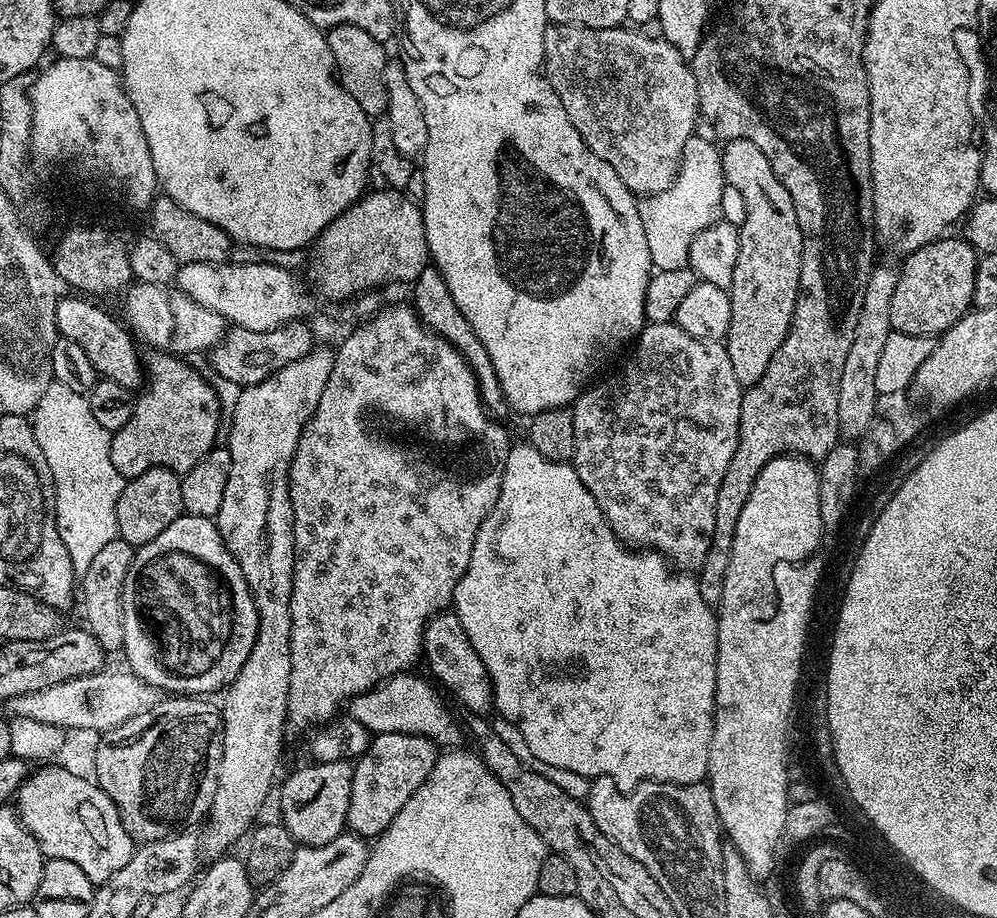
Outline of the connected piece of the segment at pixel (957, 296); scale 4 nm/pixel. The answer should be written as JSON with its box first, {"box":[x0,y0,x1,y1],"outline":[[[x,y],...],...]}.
{"box":[890,238,978,337],"outline":[[[941,238],[922,245],[918,250],[907,253],[903,257],[904,269],[899,269],[894,288],[894,298],[890,298],[890,322],[893,332],[902,334],[922,334],[939,337],[950,326],[957,324],[973,307],[976,294],[976,265],[978,253],[967,239],[948,240]]]}

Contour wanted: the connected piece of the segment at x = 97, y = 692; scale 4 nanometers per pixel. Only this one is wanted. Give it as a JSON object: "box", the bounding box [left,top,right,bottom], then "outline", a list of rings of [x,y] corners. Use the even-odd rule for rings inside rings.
{"box":[7,671,162,734],"outline":[[[108,671],[91,672],[88,676],[79,676],[61,684],[55,684],[41,692],[19,696],[8,701],[7,711],[12,711],[13,717],[33,719],[65,730],[81,728],[84,732],[103,734],[122,726],[122,722],[130,718],[145,716],[162,699],[160,689],[150,686],[132,671]]]}

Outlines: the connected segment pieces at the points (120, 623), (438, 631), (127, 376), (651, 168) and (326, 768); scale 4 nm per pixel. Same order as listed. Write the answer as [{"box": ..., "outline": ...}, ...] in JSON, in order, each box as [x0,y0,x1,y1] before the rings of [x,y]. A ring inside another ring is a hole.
[{"box":[82,539,134,653],"outline":[[[115,539],[106,542],[98,554],[90,561],[90,566],[82,573],[82,596],[84,592],[84,616],[88,619],[87,631],[103,646],[105,653],[119,653],[126,638],[126,622],[122,612],[122,594],[126,574],[132,565],[134,549],[125,540]]]},{"box":[422,610,493,717],"outline":[[[445,610],[428,621],[424,627],[422,656],[426,664],[428,660],[429,670],[436,675],[435,683],[445,693],[448,691],[464,707],[465,713],[487,717],[493,711],[492,679],[482,658],[478,658],[478,650],[470,646],[470,638],[466,638],[466,630],[462,630],[462,622],[458,622],[455,611]]]},{"box":[56,294,146,390],"outline":[[[80,294],[68,295],[72,296],[56,301],[57,333],[63,339],[78,342],[78,346],[82,346],[82,350],[86,350],[86,358],[90,358],[97,377],[110,382],[118,382],[118,386],[126,386],[133,390],[139,389],[146,373],[142,367],[141,353],[136,353],[137,341],[134,339],[133,333],[119,319],[116,321],[106,309],[99,308],[96,305],[99,303]]]},{"box":[543,23,700,197],"outline":[[[549,23],[546,34],[544,35],[544,70],[543,73],[548,77],[550,86],[558,94],[574,130],[582,134],[582,142],[602,158],[610,166],[614,166],[618,178],[626,182],[628,189],[637,197],[655,196],[657,192],[666,190],[675,182],[676,172],[680,169],[680,159],[684,153],[684,147],[689,138],[693,136],[695,122],[700,116],[700,99],[698,98],[698,86],[692,73],[689,61],[684,55],[672,45],[671,40],[657,38],[655,35],[643,36],[643,31],[632,30],[636,32],[627,32],[627,27],[618,28],[587,28],[577,24],[554,24]]]},{"box":[278,760,353,848],"outline":[[[346,760],[317,764],[308,762],[305,768],[292,772],[278,788],[280,816],[283,826],[296,839],[297,845],[313,848],[334,842],[348,828],[350,790],[353,765]]]}]

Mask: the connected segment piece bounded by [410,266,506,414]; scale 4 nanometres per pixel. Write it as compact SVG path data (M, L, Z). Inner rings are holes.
M429 266L422 270L422 274L418 274L416 280L411 281L410 288L412 288L410 304L415 308L420 320L431 332L437 332L442 339L449 340L462 354L465 362L471 366L472 372L476 375L476 384L480 387L480 399L483 400L485 408L492 414L505 411L504 391L494 374L494 362L490 362L490 354L486 354L486 346L478 342L478 334L470 330L470 322L462 318L462 310L458 310L458 302L454 302L454 294L450 294L450 286L446 286L446 278L442 278L442 274L435 266Z

